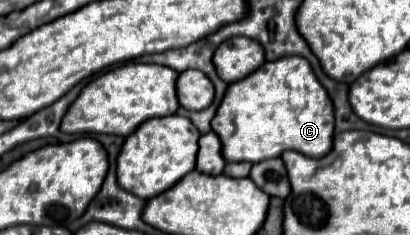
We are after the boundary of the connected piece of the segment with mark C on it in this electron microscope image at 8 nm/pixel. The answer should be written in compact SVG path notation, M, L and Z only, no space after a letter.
M305 57L267 61L249 77L229 85L225 95L211 125L221 139L225 161L259 163L281 157L289 149L319 159L331 151L335 129L333 101Z

